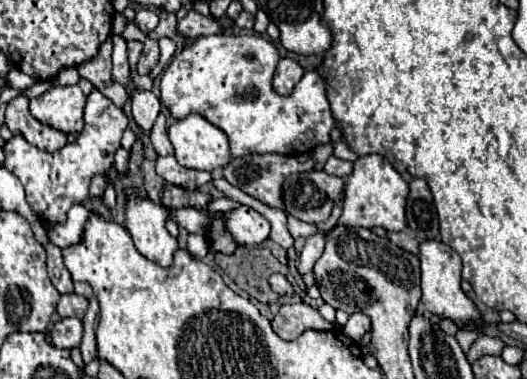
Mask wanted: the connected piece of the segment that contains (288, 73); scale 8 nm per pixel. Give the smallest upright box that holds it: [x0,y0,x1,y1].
[273,59,303,95]

